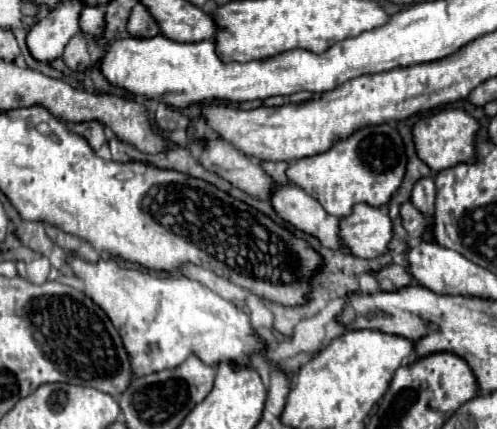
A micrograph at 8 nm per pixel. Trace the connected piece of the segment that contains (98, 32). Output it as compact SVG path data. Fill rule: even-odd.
M83 7L81 11L81 31L91 39L99 39L105 31L105 9L103 7Z

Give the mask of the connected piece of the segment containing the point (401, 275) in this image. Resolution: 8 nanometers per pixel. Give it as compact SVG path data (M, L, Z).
M389 265L383 271L379 271L377 275L379 275L381 287L385 291L399 291L399 289L403 289L403 287L407 287L407 285L413 283L413 277L401 265Z

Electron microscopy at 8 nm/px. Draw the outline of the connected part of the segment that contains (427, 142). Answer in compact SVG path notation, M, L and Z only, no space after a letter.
M439 109L427 117L421 117L413 127L413 141L417 155L435 173L455 167L457 163L475 163L479 137L481 137L481 123L471 115L467 115L463 109Z

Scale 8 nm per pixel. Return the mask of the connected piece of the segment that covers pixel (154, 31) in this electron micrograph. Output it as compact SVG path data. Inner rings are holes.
M137 3L129 15L127 31L133 37L155 37L159 35L159 25L153 19L153 15L147 11L147 7L143 3Z

